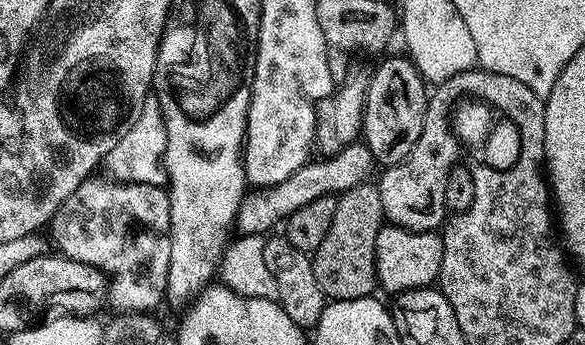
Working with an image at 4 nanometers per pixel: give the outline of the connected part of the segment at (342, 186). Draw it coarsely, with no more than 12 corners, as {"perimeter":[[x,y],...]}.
{"perimeter":[[354,142],[310,159],[291,178],[246,191],[235,228],[269,234],[299,206],[370,179],[371,150]]}

